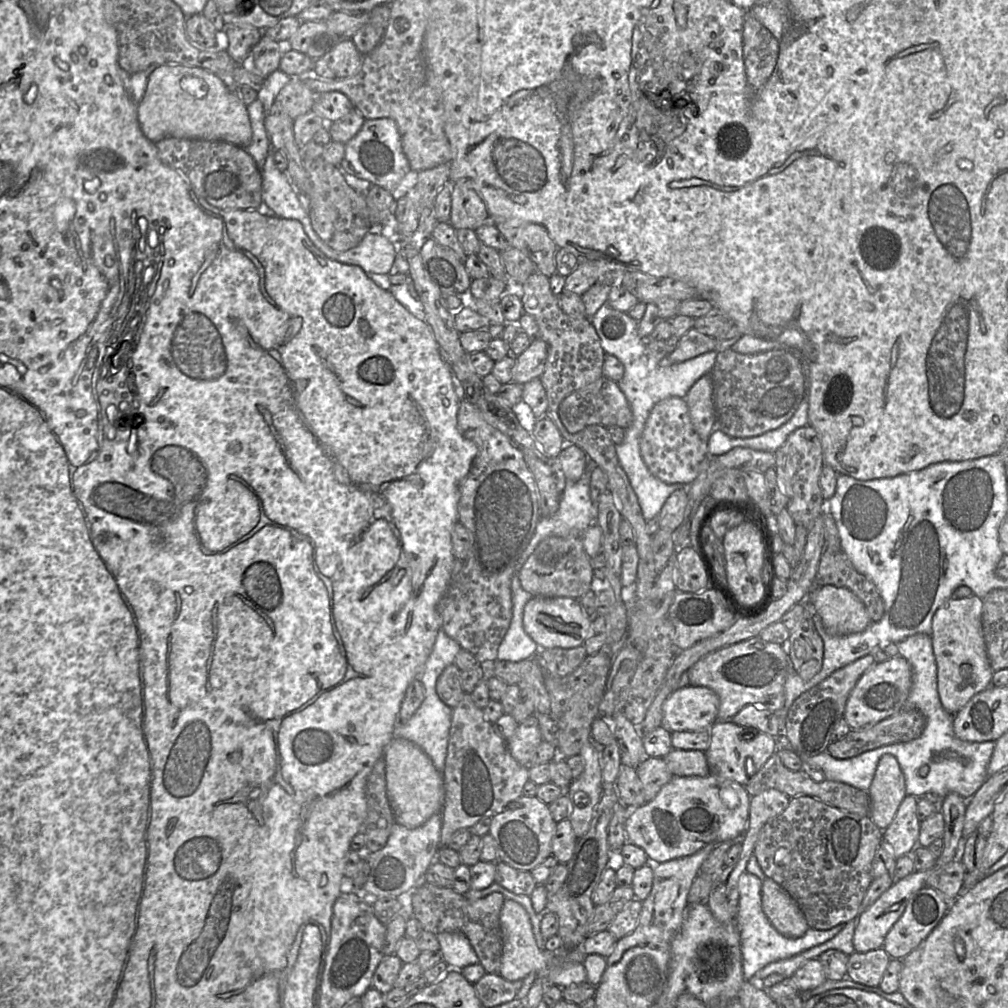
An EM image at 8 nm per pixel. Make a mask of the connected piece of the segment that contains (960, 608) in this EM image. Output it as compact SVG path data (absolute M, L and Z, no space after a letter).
M975 595L964 599L950 598L935 612L932 619L930 638L937 664L937 685L944 709L958 713L977 693L991 685L993 670L987 655L982 627L983 600Z

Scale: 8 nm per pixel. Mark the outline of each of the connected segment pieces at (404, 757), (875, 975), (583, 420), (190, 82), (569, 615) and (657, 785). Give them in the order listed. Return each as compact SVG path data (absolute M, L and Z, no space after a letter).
M392 738L385 748L386 794L395 823L407 828L423 825L432 815L441 813L445 800L443 775L429 756L415 743Z
M883 949L848 956L847 977L855 983L868 987L879 987L891 957Z
M603 376L563 399L559 405L559 417L570 433L577 433L593 424L627 429L633 421L629 403L618 384Z
M181 64L157 66L150 74L137 108L142 133L152 143L167 137L224 141L246 148L252 140L247 106L233 88L200 67Z
M533 596L524 606L523 627L540 649L574 648L583 645L592 619L583 611L578 599L571 597Z
M649 757L636 768L643 786L645 801L651 801L673 777L666 762L661 757Z

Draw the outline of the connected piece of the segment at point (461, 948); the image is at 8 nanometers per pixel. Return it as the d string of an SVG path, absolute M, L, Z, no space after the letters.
M443 932L437 935L443 960L450 968L462 968L479 962L468 938L461 932Z

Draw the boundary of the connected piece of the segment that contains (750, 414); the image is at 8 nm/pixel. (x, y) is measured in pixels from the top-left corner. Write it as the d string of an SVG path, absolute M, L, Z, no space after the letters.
M787 348L752 355L726 349L717 354L710 375L715 429L733 438L755 437L779 428L793 416L805 391L802 360Z

